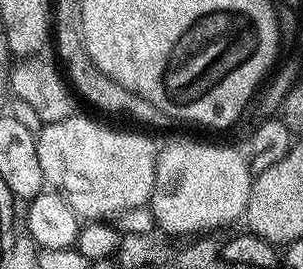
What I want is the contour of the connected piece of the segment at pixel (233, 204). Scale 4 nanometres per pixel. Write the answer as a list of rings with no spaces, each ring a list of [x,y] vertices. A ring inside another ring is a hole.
[[[177,141],[158,152],[148,207],[160,232],[166,235],[201,235],[206,231],[217,231],[213,229],[219,228],[220,225],[229,225],[236,217],[240,218],[244,214],[245,204],[249,201],[250,184],[251,174],[242,154],[240,157],[233,149],[224,149],[221,145],[204,145],[201,141]]]

